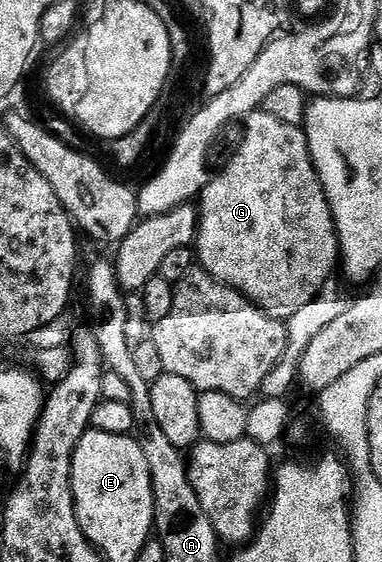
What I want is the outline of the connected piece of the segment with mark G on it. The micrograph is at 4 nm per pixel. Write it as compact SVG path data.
M264 108L248 114L243 126L245 139L237 155L218 178L210 177L199 195L195 258L200 269L224 286L237 290L267 317L287 320L299 308L311 304L328 278L334 277L333 269L339 266L337 229L323 184L313 167L304 129L275 120Z

